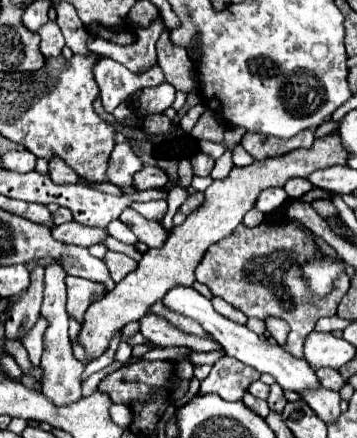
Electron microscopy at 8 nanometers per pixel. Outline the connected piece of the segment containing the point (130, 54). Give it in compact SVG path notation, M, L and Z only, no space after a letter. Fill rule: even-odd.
M158 16L148 28L136 30L136 40L130 46L112 44L104 38L90 38L88 46L90 52L100 56L110 56L132 72L146 72L156 64L156 42L164 30L166 30L164 18Z

